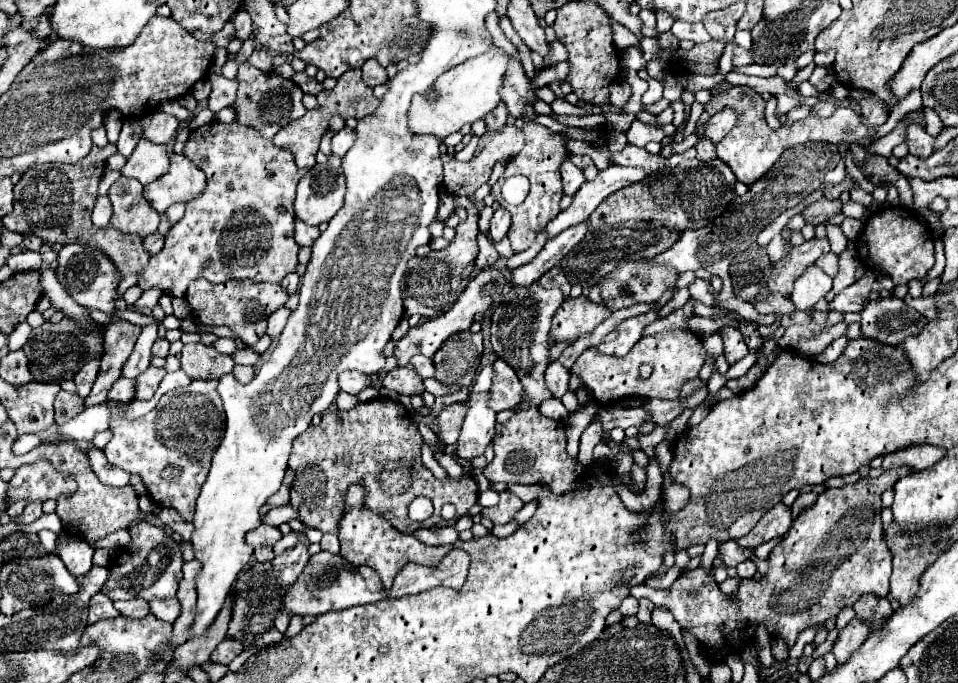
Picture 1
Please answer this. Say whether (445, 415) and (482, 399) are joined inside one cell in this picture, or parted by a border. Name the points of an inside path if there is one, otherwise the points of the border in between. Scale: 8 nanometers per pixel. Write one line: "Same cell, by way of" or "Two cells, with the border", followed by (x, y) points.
Two cells, with the border (454, 447), (456, 445), (456, 442), (458, 441), (461, 432), (461, 427), (464, 423), (464, 418), (466, 417), (468, 411), (467, 403)

